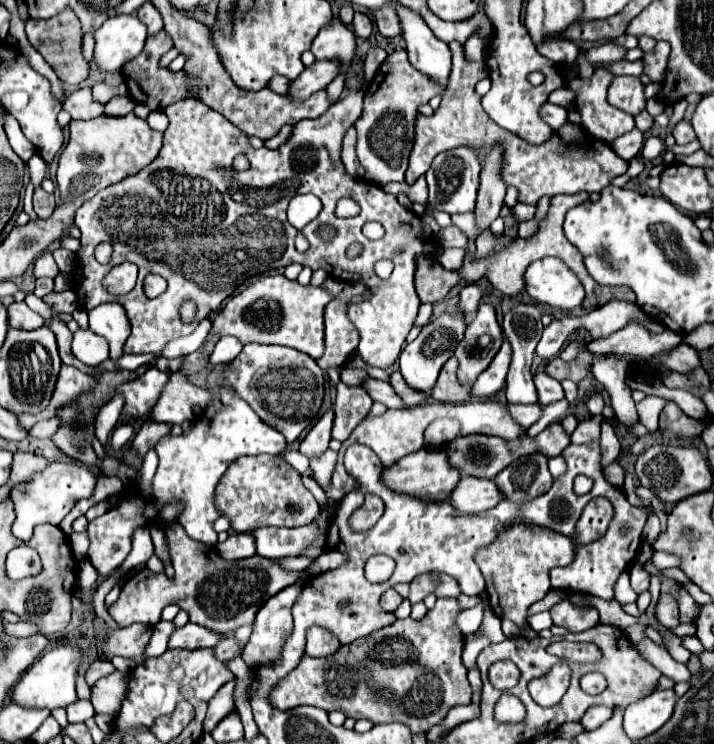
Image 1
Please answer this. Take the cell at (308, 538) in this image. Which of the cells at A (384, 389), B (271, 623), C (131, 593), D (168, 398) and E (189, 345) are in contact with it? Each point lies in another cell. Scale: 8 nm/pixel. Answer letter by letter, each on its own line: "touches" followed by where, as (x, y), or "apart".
A: apart
B: apart
C: touches (267, 557)
D: apart
E: apart

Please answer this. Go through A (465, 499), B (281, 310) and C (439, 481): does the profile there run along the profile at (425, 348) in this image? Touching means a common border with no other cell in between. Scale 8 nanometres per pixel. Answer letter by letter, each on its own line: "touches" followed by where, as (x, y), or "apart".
A: apart
B: apart
C: apart

